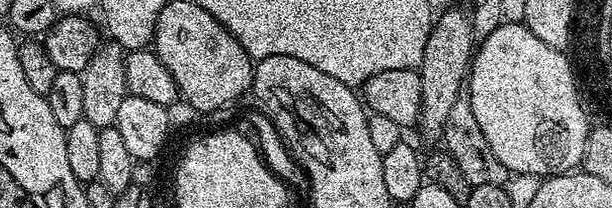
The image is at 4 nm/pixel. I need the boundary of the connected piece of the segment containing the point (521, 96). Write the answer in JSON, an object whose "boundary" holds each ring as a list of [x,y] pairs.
{"boundary":[[[505,21],[478,44],[469,68],[469,94],[473,117],[477,117],[489,149],[509,173],[550,177],[574,172],[582,164],[589,122],[579,100],[576,70],[566,55],[545,45],[541,37],[533,37],[522,23]]]}

